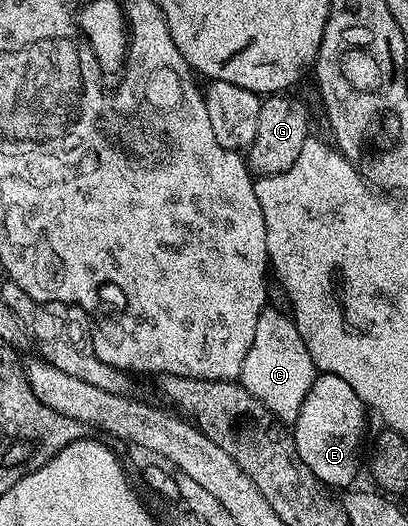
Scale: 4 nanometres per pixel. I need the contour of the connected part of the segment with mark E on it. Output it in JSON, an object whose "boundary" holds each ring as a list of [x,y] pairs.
{"boundary":[[[319,373],[316,376],[293,422],[293,444],[295,455],[302,459],[305,467],[309,467],[309,471],[313,471],[313,475],[324,486],[354,486],[351,484],[359,473],[359,448],[363,445],[367,416],[369,413],[362,399],[357,391],[353,391],[353,387],[349,387],[349,383],[345,383],[345,379],[337,379],[337,375],[332,373]]]}

